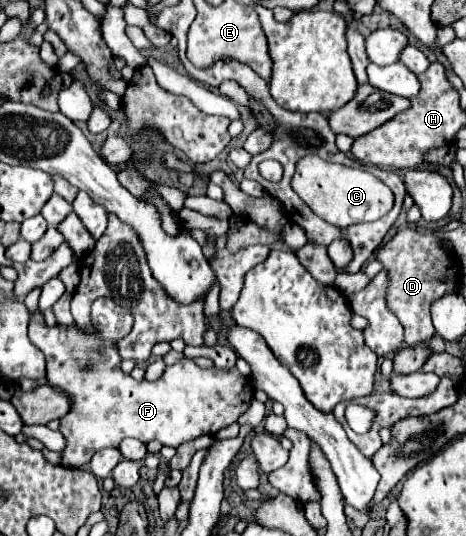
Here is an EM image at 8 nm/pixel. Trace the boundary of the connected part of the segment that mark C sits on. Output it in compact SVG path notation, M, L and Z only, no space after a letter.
M305 156L297 162L291 186L317 216L337 227L378 220L393 208L393 192L377 176L359 168L327 162L319 156Z

